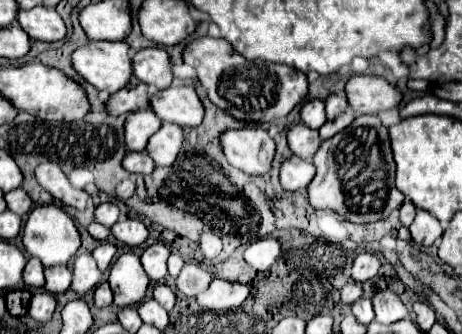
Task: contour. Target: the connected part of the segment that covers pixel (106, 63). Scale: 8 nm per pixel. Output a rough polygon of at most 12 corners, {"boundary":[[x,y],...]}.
{"boundary":[[89,42],[75,70],[99,92],[133,78],[127,42]]}

